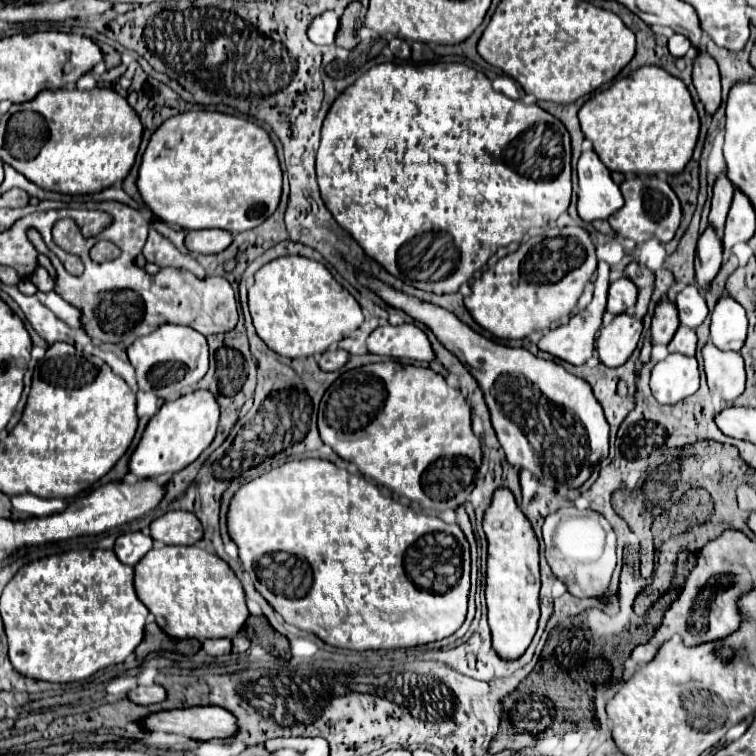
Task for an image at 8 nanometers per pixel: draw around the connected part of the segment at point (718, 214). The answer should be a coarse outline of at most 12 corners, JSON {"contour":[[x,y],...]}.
{"contour":[[715,180],[709,224],[721,232],[731,206],[733,182]]}

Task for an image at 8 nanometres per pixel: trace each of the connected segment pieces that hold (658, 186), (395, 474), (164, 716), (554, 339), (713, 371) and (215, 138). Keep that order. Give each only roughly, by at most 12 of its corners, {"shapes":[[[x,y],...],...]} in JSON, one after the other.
{"shapes":[[[659,178],[625,180],[609,218],[637,244],[673,240],[677,194]],[[429,368],[343,372],[321,440],[425,510],[483,462],[471,408]],[[221,706],[149,714],[147,732],[187,740],[235,736],[237,718]],[[599,262],[593,300],[537,346],[585,364],[607,304],[609,264]],[[707,342],[701,352],[709,388],[727,402],[745,390],[741,354]],[[217,110],[165,120],[145,206],[239,234],[281,198],[269,134]]]}

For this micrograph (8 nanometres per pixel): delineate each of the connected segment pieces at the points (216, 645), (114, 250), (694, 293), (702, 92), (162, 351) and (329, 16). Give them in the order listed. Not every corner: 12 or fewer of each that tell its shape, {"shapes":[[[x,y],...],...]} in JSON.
{"shapes":[[[227,638],[203,640],[201,648],[209,656],[231,652]],[[97,242],[91,248],[95,262],[115,260],[121,250],[113,242]],[[693,284],[677,294],[681,324],[697,328],[709,312]],[[707,52],[693,60],[693,84],[707,114],[721,106],[717,62]],[[163,324],[129,348],[139,390],[175,394],[209,368],[207,340]],[[329,12],[313,18],[307,36],[311,42],[333,44],[339,16]]]}

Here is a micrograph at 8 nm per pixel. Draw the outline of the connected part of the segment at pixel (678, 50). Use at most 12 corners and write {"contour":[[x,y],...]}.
{"contour":[[683,34],[669,38],[669,52],[685,56],[691,42]]}

